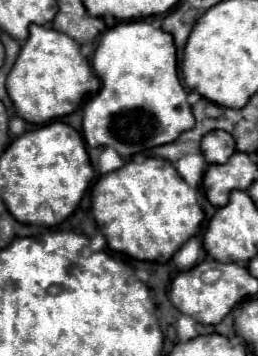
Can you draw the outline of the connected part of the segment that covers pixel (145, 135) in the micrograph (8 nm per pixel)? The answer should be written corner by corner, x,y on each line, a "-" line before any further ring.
127,21
111,27
99,39
93,69
101,79
101,89
83,107
83,137
89,147
113,147
121,157
131,157
145,149
173,143
183,131
193,129
195,119
177,73
175,43
163,29
151,27
147,21

